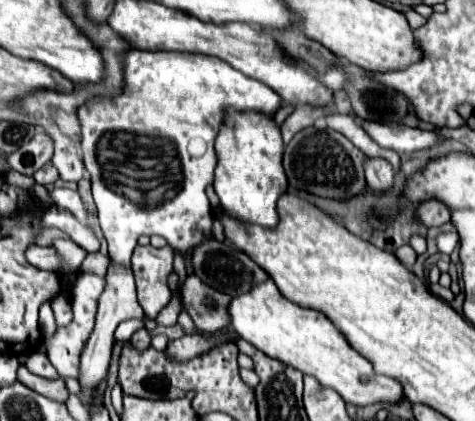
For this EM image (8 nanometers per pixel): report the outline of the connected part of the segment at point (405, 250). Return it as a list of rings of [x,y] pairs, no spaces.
[[[403,245],[403,247],[399,247],[397,251],[395,251],[395,255],[397,255],[397,259],[405,265],[405,267],[413,267],[413,263],[415,263],[415,259],[417,259],[417,253],[413,251],[413,247],[411,245]]]

